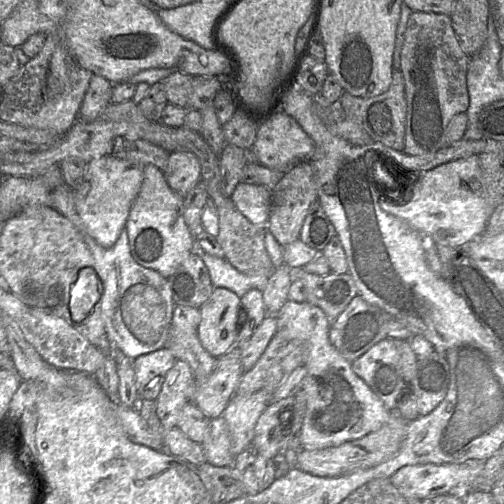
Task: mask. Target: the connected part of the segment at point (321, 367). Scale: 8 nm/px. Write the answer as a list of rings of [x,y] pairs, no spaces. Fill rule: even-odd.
[[[288,299],[274,316],[277,319],[277,331],[283,332],[286,342],[298,339],[307,347],[303,363],[307,374],[301,383],[305,395],[301,448],[314,450],[339,446],[379,430],[395,414],[399,415],[398,411],[392,412],[386,408],[382,400],[355,374],[352,362],[331,344],[330,322],[319,307],[306,301]]]

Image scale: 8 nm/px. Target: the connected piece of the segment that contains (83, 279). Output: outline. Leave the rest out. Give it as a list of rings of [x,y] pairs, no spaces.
[[[92,267],[82,268],[77,275],[76,280],[73,282],[70,289],[69,310],[71,314],[76,317],[80,317],[86,314],[93,305],[101,299],[102,296],[102,284]]]

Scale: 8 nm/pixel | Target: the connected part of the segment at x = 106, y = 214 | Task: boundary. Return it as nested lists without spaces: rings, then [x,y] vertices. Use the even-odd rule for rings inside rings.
[[[113,155],[87,163],[85,182],[75,190],[75,204],[84,229],[100,246],[112,247],[118,240],[143,182],[143,168]]]

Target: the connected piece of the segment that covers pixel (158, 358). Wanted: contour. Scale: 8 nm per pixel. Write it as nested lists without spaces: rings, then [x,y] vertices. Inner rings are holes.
[[[167,347],[138,356],[132,361],[141,398],[157,400],[166,374],[175,361],[175,356]]]

